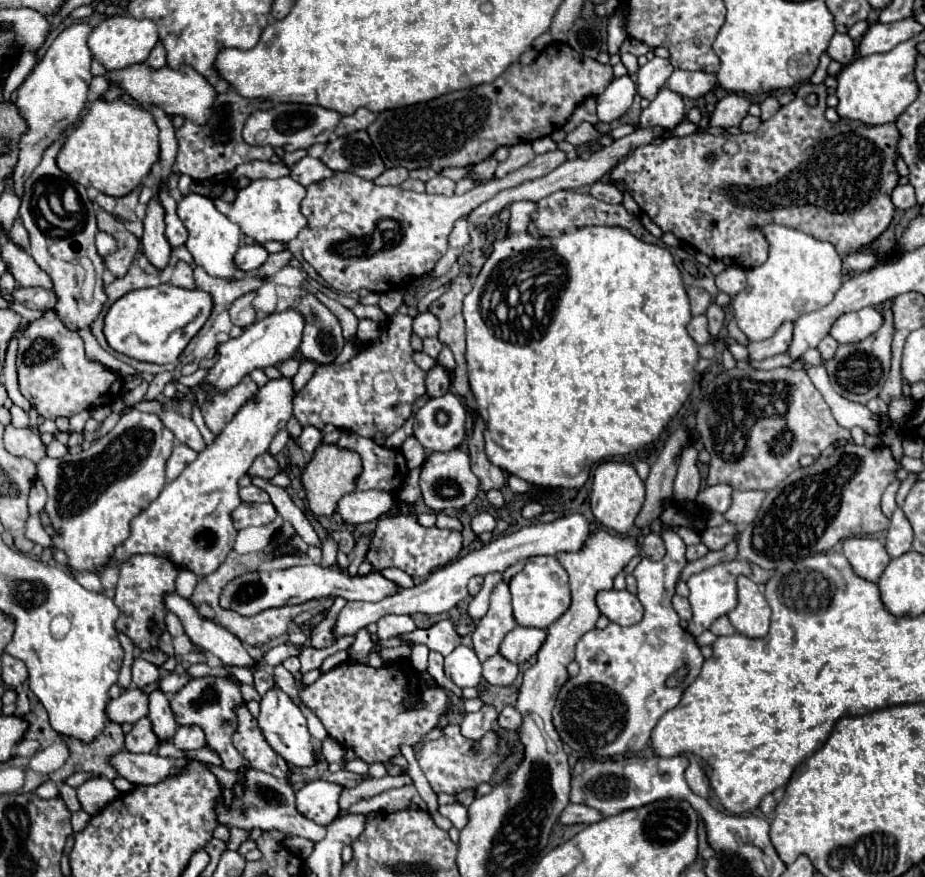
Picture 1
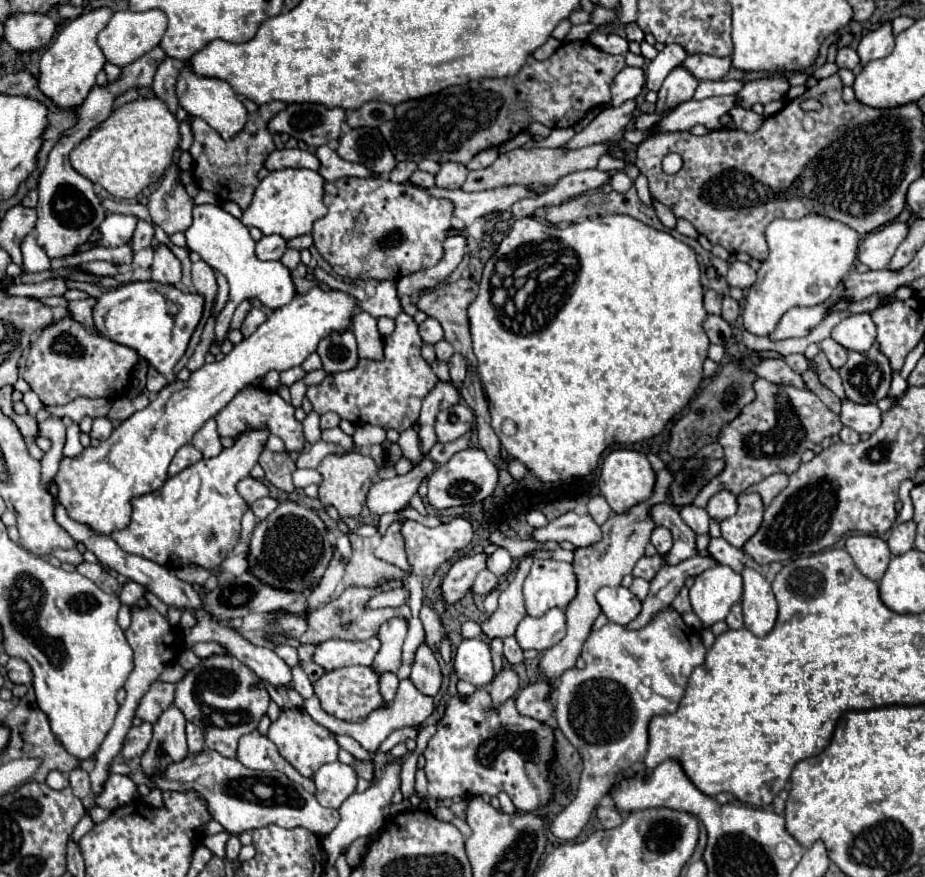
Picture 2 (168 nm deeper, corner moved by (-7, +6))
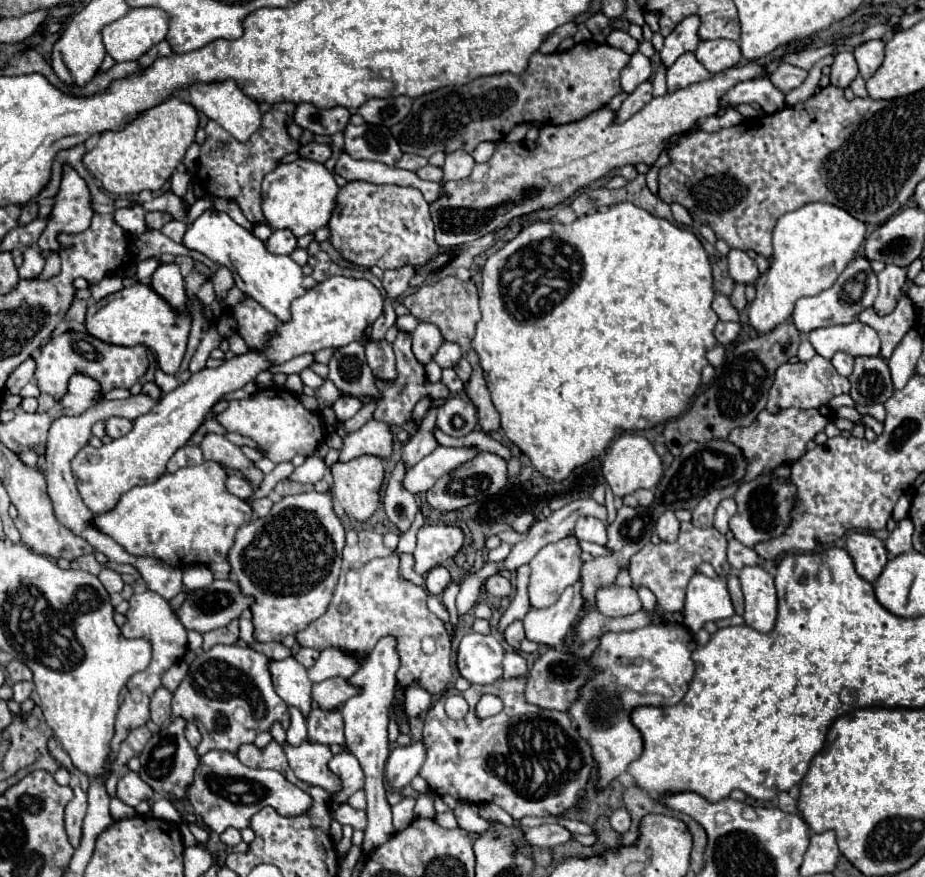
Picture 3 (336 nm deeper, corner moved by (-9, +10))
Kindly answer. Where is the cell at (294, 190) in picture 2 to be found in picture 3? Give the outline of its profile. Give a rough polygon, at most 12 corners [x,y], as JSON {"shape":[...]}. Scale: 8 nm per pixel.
{"shape":[[281,163],[263,179],[273,229],[329,223],[339,185],[323,163]]}

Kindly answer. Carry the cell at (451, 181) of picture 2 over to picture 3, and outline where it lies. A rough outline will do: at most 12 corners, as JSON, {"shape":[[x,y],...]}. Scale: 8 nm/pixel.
{"shape":[[467,151],[449,153],[445,181],[469,177],[475,159]]}

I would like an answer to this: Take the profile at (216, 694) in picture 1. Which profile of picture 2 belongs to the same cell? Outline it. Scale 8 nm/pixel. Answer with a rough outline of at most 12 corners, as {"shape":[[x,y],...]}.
{"shape":[[211,655],[173,703],[205,747],[235,759],[269,693],[235,657]]}

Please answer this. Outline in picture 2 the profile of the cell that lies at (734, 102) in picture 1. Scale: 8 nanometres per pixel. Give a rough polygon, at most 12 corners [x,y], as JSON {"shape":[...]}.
{"shape":[[783,77],[745,83],[735,95],[737,105],[781,99],[789,89]]}

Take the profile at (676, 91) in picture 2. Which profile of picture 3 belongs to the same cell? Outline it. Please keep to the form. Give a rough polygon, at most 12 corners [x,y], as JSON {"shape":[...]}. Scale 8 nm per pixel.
{"shape":[[683,53],[667,71],[667,91],[705,81],[711,73]]}

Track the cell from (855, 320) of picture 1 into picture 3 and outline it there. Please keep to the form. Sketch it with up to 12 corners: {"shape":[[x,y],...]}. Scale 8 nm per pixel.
{"shape":[[861,321],[813,329],[817,355],[877,357],[879,337]]}

